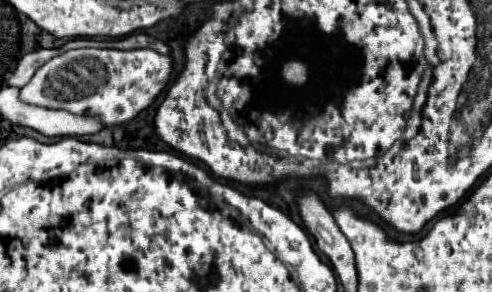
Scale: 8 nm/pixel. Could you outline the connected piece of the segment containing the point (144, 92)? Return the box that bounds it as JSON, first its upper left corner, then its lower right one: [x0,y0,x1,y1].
[20,50,172,126]

